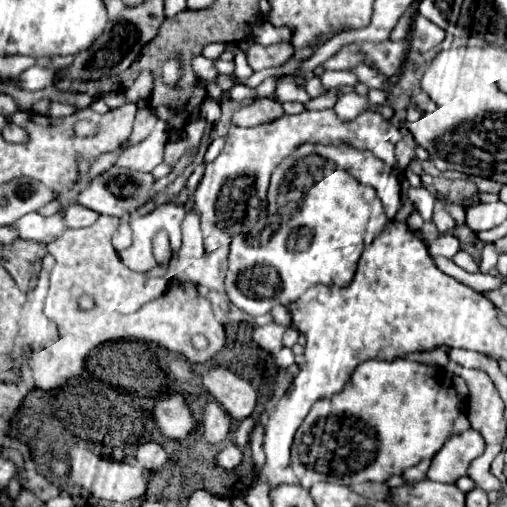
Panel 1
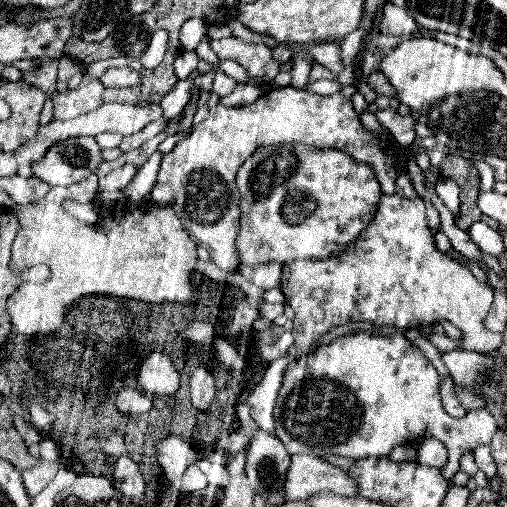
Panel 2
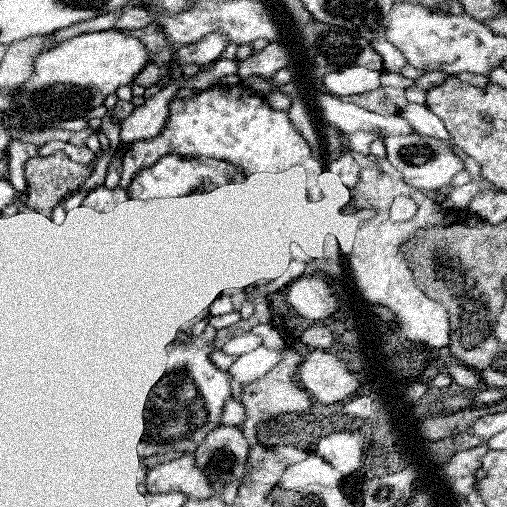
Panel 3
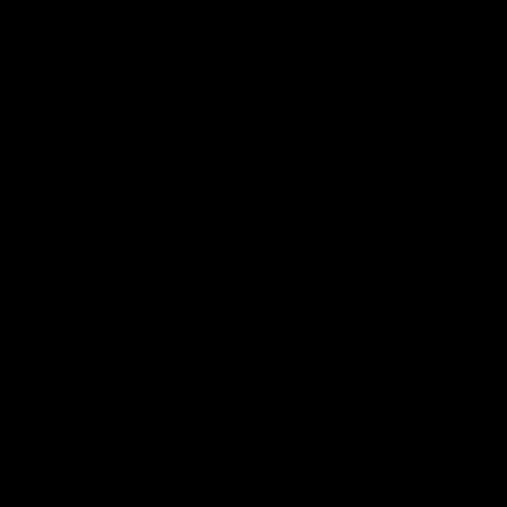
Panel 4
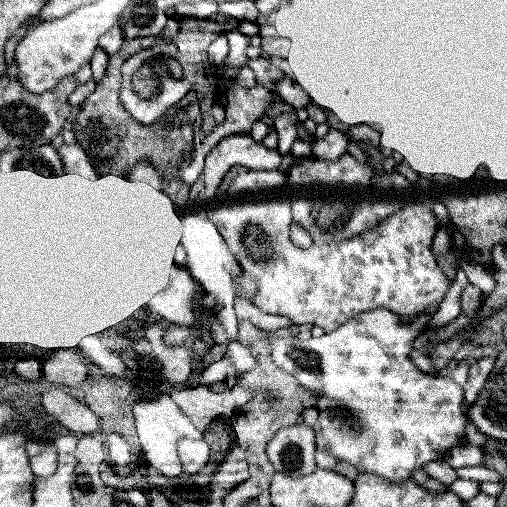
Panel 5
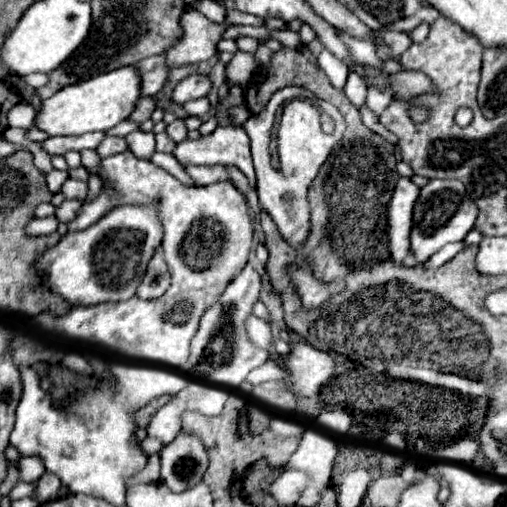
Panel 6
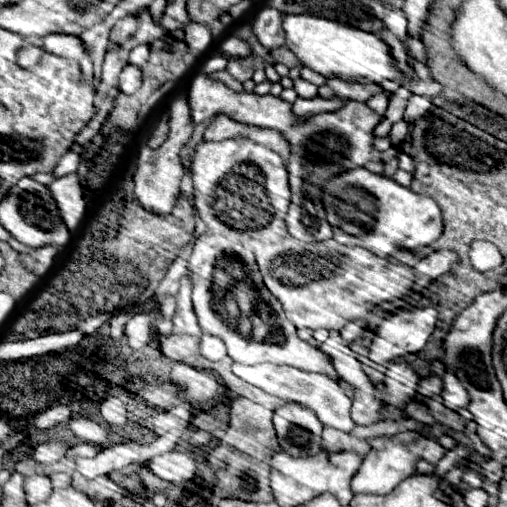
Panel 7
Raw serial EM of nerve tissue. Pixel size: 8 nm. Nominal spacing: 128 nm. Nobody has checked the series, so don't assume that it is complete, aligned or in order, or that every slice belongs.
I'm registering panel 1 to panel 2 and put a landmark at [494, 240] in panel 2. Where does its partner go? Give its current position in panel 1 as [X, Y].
[497, 258]

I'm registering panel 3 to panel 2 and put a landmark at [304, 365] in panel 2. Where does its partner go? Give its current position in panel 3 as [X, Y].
[183, 369]

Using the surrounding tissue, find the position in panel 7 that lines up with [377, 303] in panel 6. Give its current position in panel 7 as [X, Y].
[81, 267]

